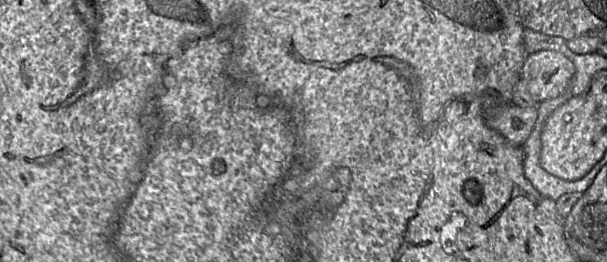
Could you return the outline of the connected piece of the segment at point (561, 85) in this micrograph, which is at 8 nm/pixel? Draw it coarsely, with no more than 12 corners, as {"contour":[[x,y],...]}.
{"contour":[[558,51],[528,54],[521,71],[539,103],[569,87],[575,66]]}

